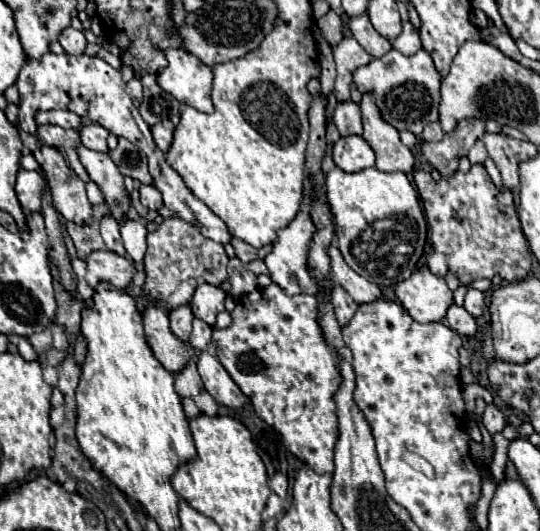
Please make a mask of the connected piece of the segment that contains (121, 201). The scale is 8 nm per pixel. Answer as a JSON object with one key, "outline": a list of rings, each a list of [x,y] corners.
{"outline":[[[78,146],[78,156],[80,156],[80,162],[84,164],[90,180],[94,180],[98,184],[98,188],[102,190],[106,206],[110,206],[110,210],[114,210],[114,214],[118,214],[118,218],[122,218],[122,222],[124,222],[124,218],[128,218],[128,210],[130,210],[130,194],[124,188],[124,178],[120,174],[120,170],[114,166],[114,162],[110,160],[108,154]]]}

